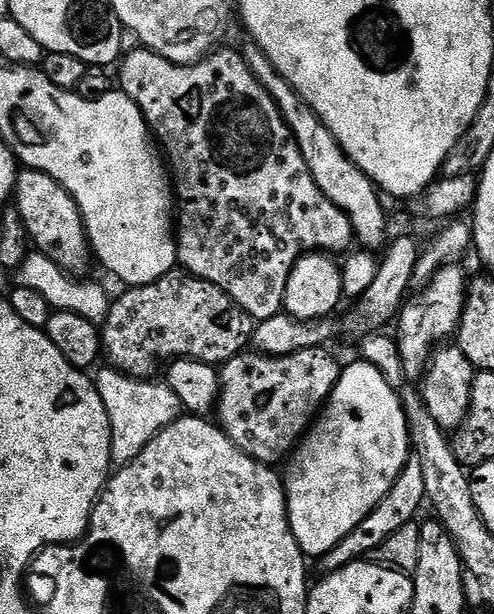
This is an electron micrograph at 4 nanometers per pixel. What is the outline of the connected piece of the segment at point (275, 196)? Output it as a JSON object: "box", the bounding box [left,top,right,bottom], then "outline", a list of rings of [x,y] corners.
{"box":[116,49,354,321],"outline":[[[215,49],[196,63],[173,63],[160,57],[155,51],[137,50],[127,50],[121,56],[116,83],[122,94],[129,97],[138,106],[140,113],[146,118],[146,126],[152,132],[153,138],[157,142],[158,139],[162,142],[161,150],[164,152],[165,162],[172,172],[172,183],[176,188],[178,263],[189,274],[200,277],[204,281],[216,285],[224,293],[228,293],[228,297],[232,297],[232,301],[236,301],[236,305],[240,305],[240,309],[244,309],[244,313],[248,313],[256,321],[283,314],[288,277],[292,273],[294,262],[297,259],[307,253],[338,253],[334,251],[346,253],[351,250],[354,230],[348,217],[342,214],[339,207],[332,205],[332,201],[328,201],[328,197],[324,197],[324,193],[318,191],[316,181],[312,181],[312,173],[308,173],[308,165],[304,165],[304,157],[280,113],[276,101],[272,101],[272,97],[264,89],[264,85],[260,85],[260,81],[256,81],[252,69],[248,69],[241,50]]]}

